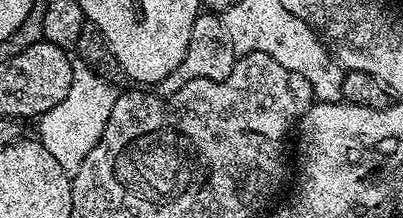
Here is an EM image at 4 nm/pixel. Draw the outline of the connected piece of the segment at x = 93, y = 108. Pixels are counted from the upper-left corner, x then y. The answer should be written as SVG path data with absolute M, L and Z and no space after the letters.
M73 63L72 81L66 98L62 98L58 106L46 110L38 118L40 144L46 146L46 150L50 150L51 156L58 161L58 166L70 174L77 172L82 162L86 162L86 154L94 150L106 130L106 122L110 122L110 110L114 110L118 92L108 83L105 77L94 74L84 64Z

